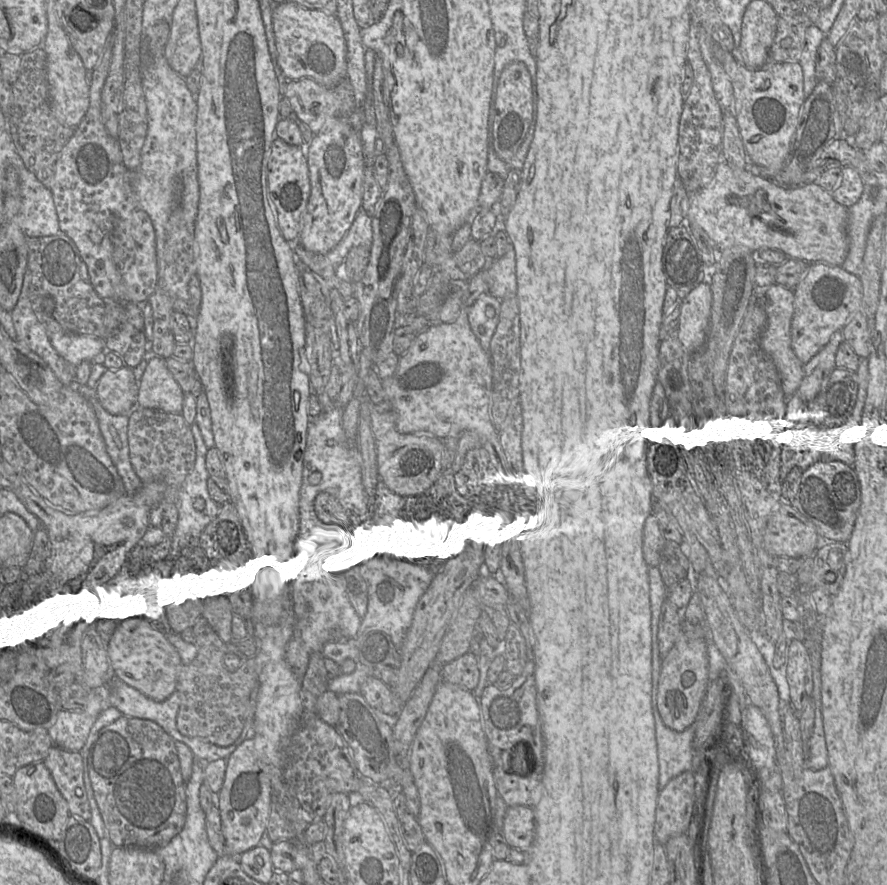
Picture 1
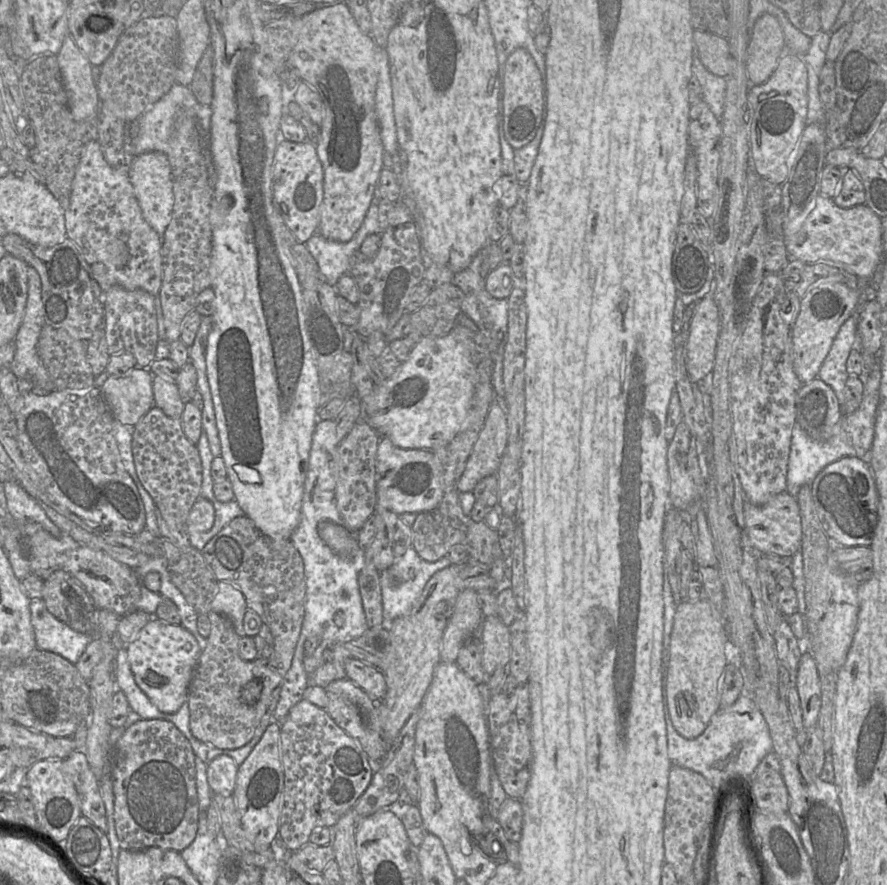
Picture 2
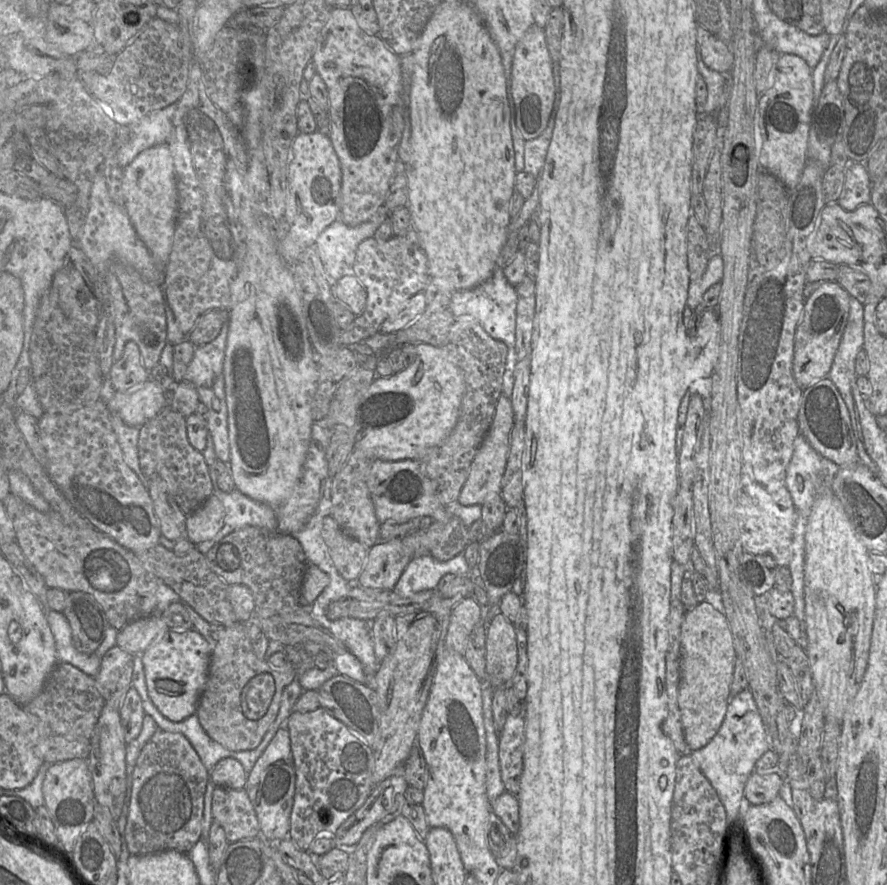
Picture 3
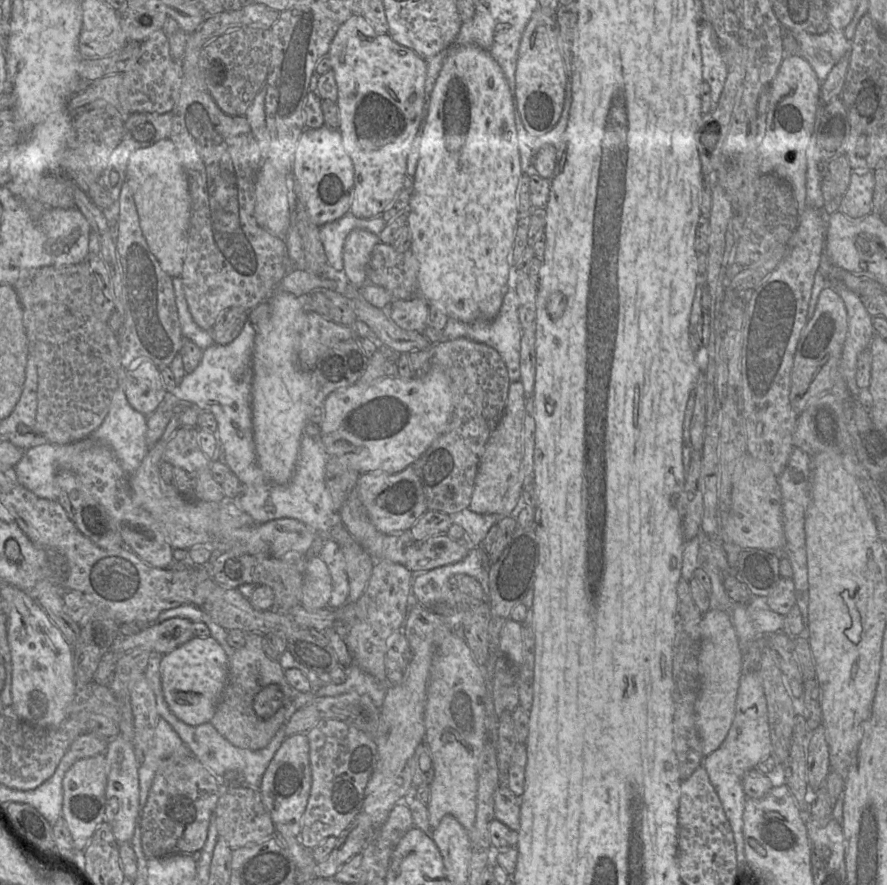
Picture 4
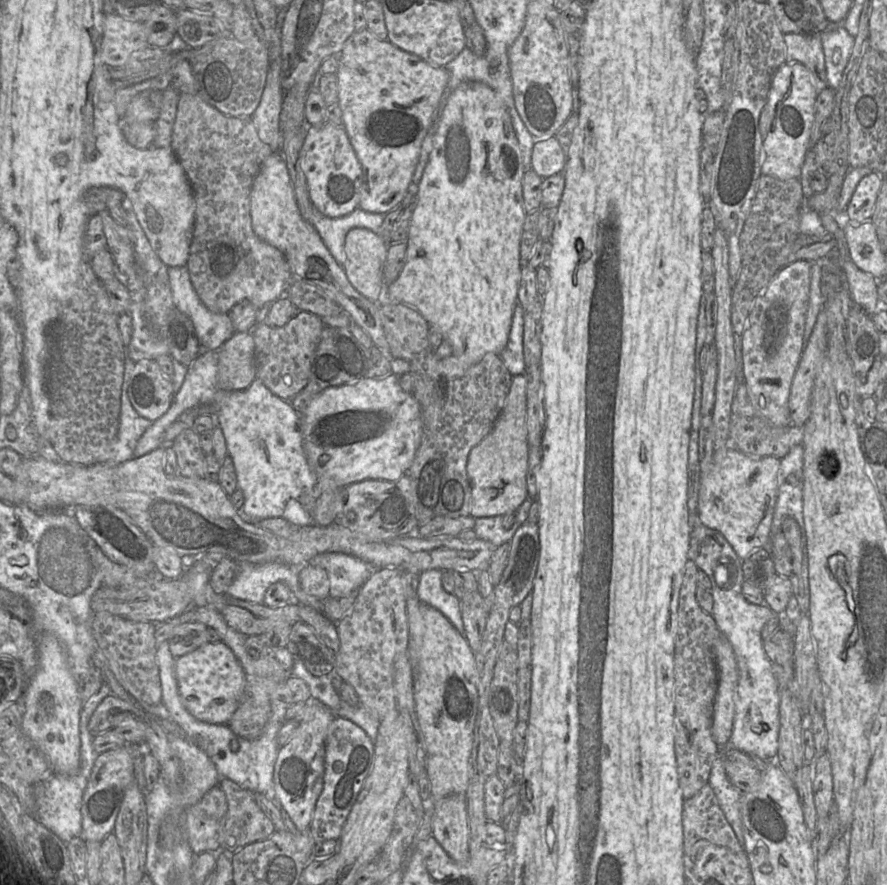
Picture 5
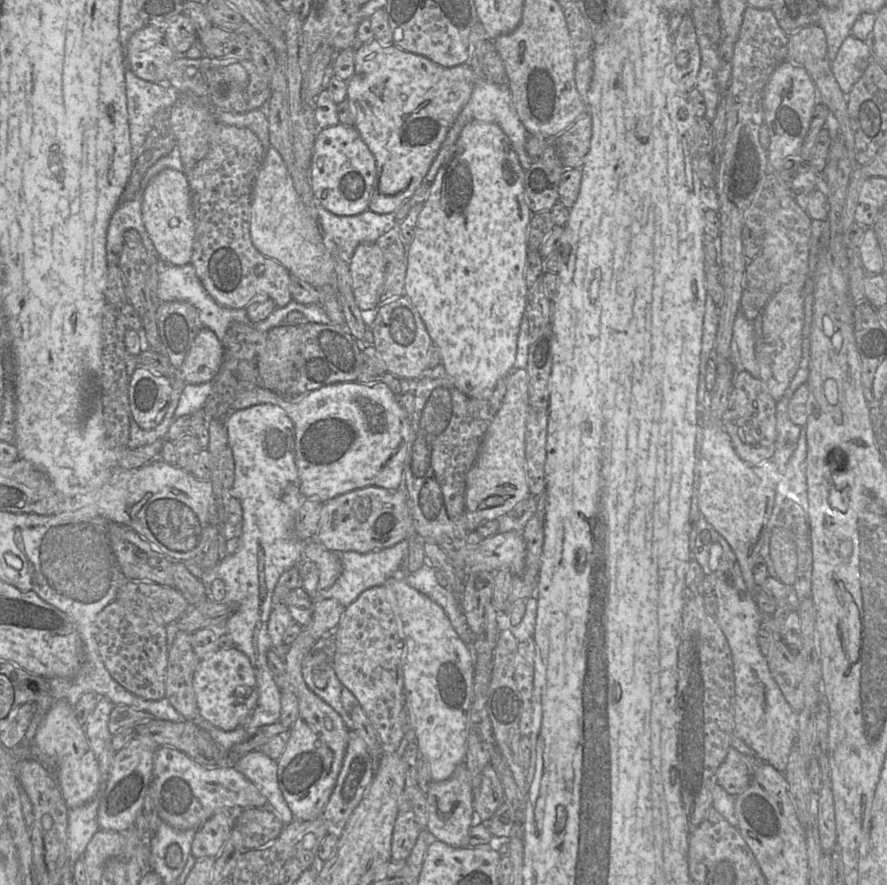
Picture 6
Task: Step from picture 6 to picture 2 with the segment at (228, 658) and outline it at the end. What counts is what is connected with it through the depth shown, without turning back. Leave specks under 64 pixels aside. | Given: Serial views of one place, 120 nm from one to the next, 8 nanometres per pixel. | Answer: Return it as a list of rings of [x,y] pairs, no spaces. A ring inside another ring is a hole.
[[[154,617],[141,629],[137,638],[124,646],[135,682],[163,713],[173,714],[187,701],[188,687],[201,653],[191,632]]]

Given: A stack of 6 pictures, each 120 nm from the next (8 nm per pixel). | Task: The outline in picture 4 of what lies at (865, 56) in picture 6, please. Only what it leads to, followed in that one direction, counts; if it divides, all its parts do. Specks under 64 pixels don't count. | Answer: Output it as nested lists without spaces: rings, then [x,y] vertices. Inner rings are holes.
[[[830,28],[827,32],[820,34],[820,35],[816,35],[816,34],[810,34],[807,32],[803,32],[803,31],[799,31],[799,32],[787,32],[786,30],[784,30],[784,33],[791,33],[794,38],[797,40],[798,44],[799,44],[799,55],[801,55],[804,59],[806,59],[809,64],[811,65],[811,67],[814,69],[818,80],[820,81],[820,83],[822,83],[828,76],[828,74],[830,73],[830,71],[832,70],[832,68],[847,54],[850,54],[850,50],[851,50],[851,41],[848,40],[843,31],[841,30],[836,30],[834,28]]]

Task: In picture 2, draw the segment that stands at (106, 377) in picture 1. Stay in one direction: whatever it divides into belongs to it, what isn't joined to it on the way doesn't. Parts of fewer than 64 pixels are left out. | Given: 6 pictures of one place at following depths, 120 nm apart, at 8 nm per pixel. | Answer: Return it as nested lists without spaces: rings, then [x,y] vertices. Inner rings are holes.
[[[135,367],[121,376],[109,375],[101,387],[102,396],[118,422],[135,426],[155,406],[154,375],[149,367]]]

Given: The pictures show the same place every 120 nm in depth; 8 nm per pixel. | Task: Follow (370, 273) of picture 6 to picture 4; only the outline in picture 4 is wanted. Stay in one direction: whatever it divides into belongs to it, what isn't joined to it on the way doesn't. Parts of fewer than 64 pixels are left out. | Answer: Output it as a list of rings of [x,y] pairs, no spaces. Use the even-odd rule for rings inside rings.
[[[354,229],[347,236],[343,247],[343,271],[354,286],[368,283],[367,266],[379,236],[363,229]]]

